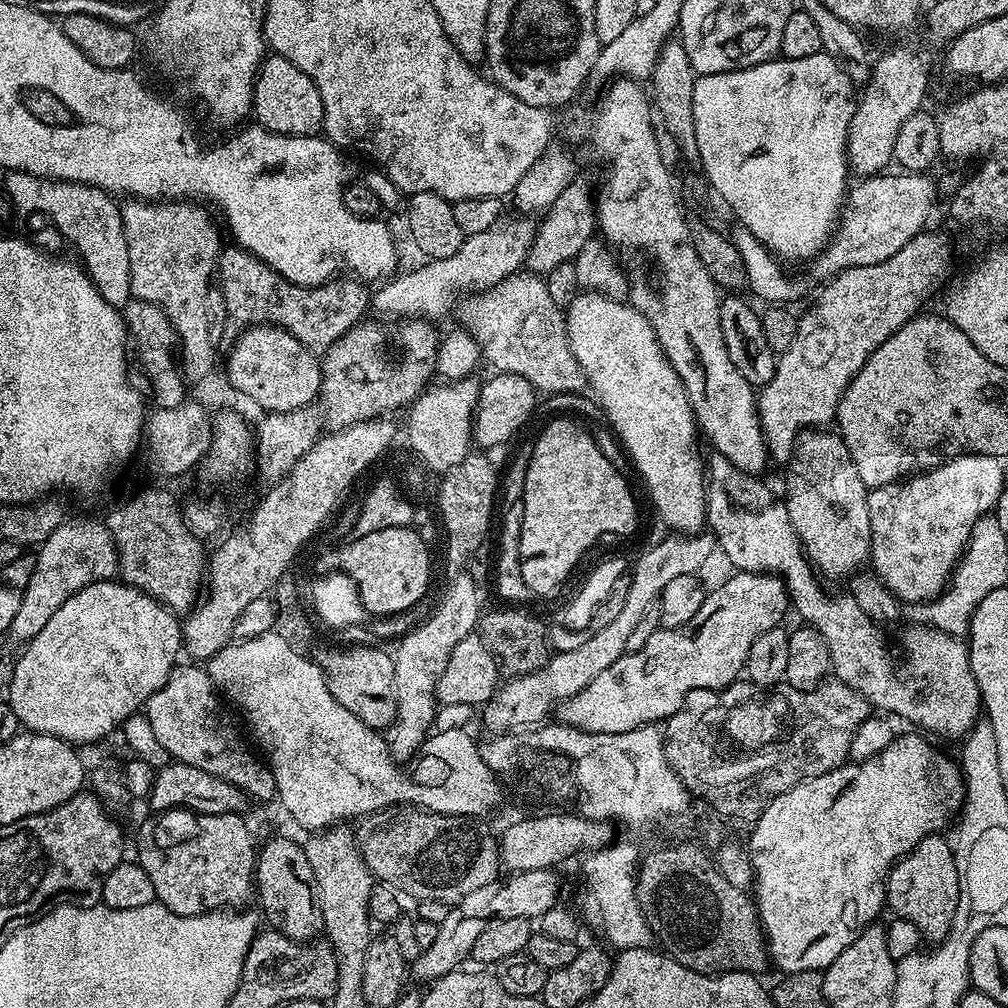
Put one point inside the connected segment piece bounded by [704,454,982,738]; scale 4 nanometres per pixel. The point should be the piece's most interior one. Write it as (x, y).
(749, 523)

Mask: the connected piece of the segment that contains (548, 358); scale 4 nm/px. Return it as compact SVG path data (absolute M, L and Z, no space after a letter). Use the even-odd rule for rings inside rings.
M521 270L515 276L465 295L458 304L459 323L476 339L481 357L489 360L497 373L521 375L540 394L579 393L586 381L570 350L565 313L540 280L543 279L539 275Z

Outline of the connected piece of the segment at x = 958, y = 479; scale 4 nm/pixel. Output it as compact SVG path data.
M969 452L946 460L929 472L901 478L894 484L871 489L868 493L870 506L870 534L872 535L871 567L881 583L900 602L915 606L936 599L948 586L949 579L968 547L974 524L978 518L989 515L998 502L998 494L1006 487L1001 457L983 456Z

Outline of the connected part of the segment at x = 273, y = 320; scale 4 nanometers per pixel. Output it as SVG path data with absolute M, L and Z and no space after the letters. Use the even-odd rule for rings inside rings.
M239 246L221 247L216 260L215 279L220 284L220 300L228 315L228 328L232 334L239 334L253 324L273 324L298 338L302 346L323 354L353 325L365 319L370 308L370 288L359 278L333 278L325 284L307 288L290 282L278 274L278 270L262 262Z

